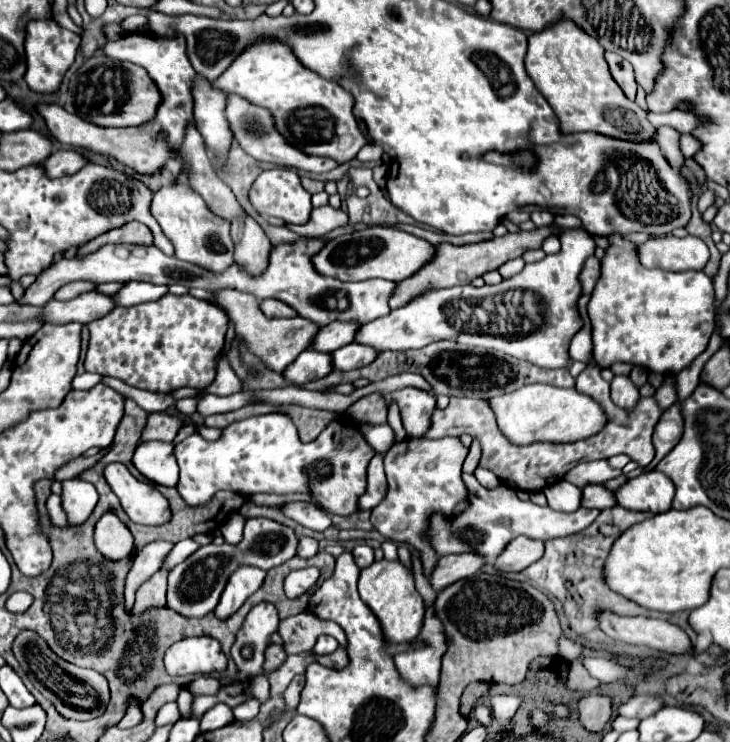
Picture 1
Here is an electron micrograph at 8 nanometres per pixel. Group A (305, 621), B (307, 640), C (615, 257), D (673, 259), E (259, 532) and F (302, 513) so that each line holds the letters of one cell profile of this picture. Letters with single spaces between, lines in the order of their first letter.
A B
C
D
E
F

